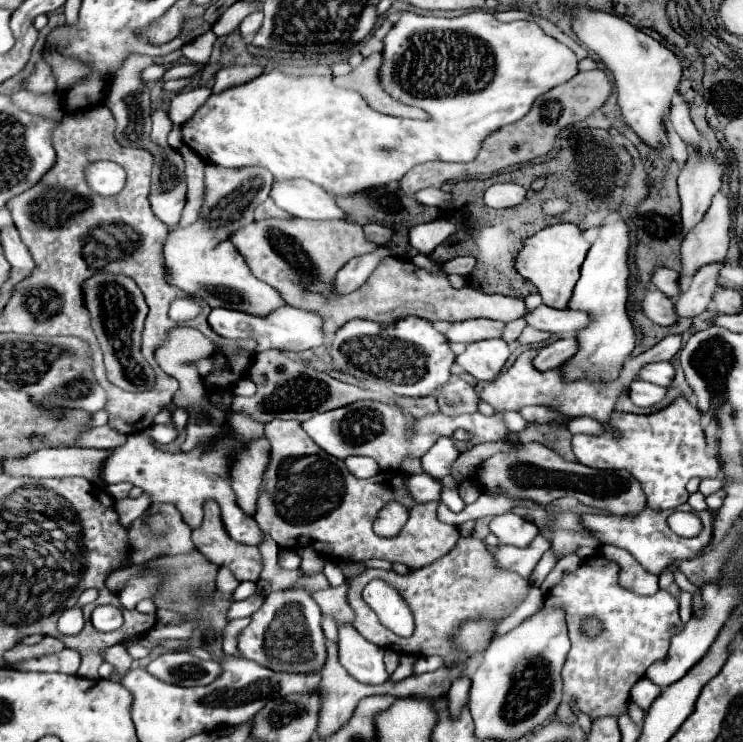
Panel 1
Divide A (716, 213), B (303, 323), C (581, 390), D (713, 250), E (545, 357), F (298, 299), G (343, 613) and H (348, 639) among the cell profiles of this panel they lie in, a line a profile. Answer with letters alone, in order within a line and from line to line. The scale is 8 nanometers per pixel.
A D
B
C
E
F
G
H

